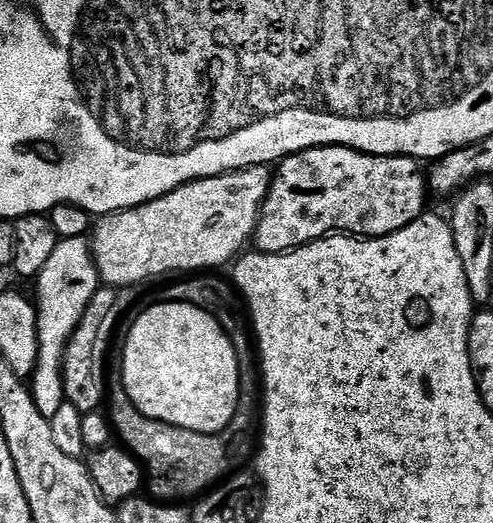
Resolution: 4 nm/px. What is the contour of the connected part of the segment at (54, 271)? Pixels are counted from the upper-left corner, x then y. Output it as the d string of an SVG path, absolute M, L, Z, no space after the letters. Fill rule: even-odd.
M89 238L61 240L60 253L45 263L44 269L37 277L36 286L40 353L28 386L36 401L36 409L40 409L45 419L50 419L52 413L56 413L56 409L60 409L60 405L66 402L62 378L62 358L66 356L66 346L100 286Z

